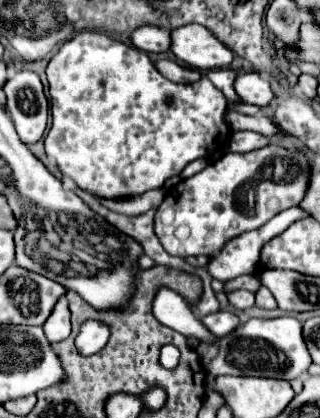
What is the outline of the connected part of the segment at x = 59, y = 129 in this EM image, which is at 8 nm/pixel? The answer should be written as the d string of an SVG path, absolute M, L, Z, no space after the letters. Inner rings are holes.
M79 32L75 38L67 40L59 52L49 60L49 66L47 66L47 82L49 82L49 96L51 96L51 118L53 118L53 124L51 124L51 130L45 138L45 150L47 150L47 156L51 156L59 170L71 178L79 188L87 190L87 192L93 192L95 196L101 196L101 198L121 198L121 196L133 196L133 194L143 194L147 190L153 190L153 188L161 188L165 184L165 180L169 180L171 176L179 174L185 164L197 160L197 158L207 158L211 156L223 142L225 138L229 136L229 126L227 126L227 120L225 120L225 114L227 114L227 100L225 96L221 96L221 92L217 92L217 88L213 88L213 84L203 76L199 82L195 84L175 84L167 78L163 78L157 68L153 66L151 58L145 54L145 52L139 52L137 48L133 46L125 46L101 32Z

